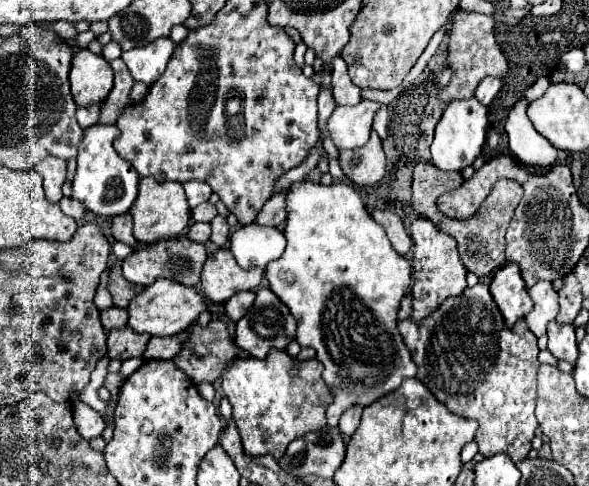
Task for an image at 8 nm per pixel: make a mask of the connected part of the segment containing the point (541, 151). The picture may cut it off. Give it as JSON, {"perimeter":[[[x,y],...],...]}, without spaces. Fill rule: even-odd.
{"perimeter":[[[518,99],[508,113],[504,129],[510,139],[510,151],[524,163],[524,165],[538,165],[548,167],[554,165],[558,151],[534,129],[526,115],[528,101]]]}

